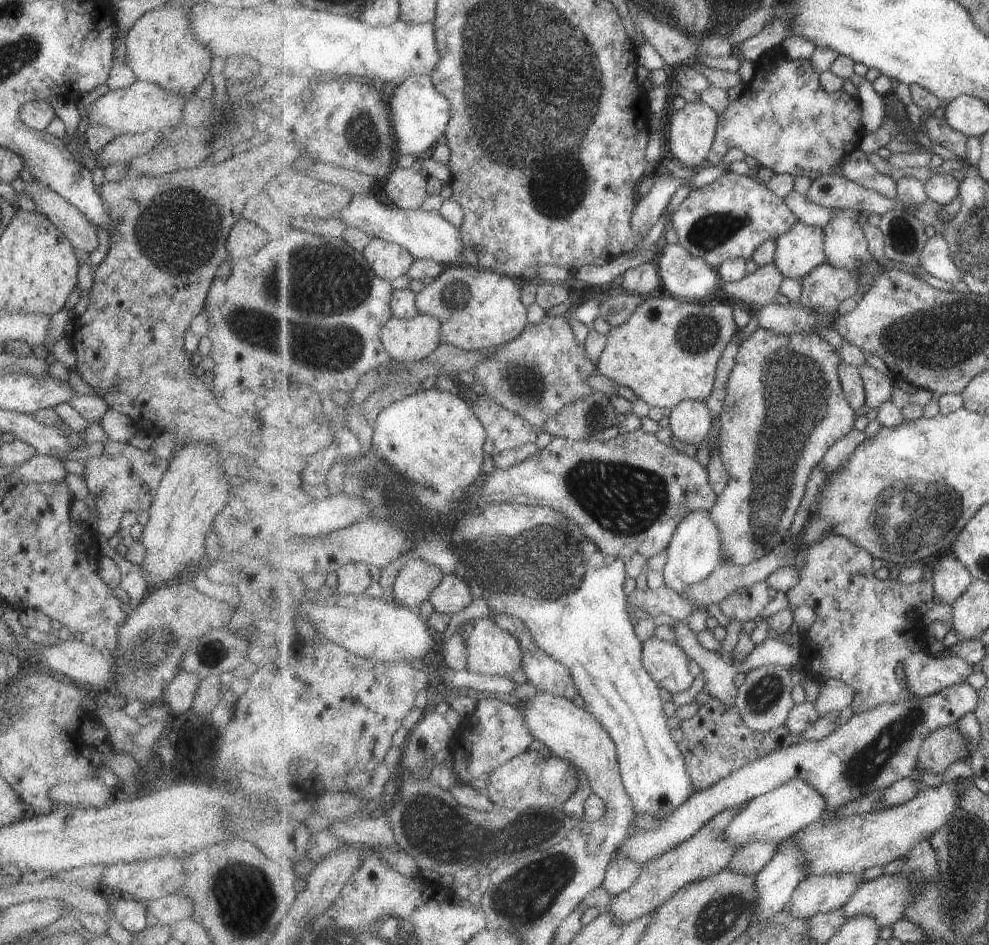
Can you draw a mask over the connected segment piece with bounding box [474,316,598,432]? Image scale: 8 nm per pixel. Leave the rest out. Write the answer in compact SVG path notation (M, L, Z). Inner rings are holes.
M545 316L540 323L529 324L514 341L499 346L495 350L496 353L492 357L488 357L476 366L474 372L477 382L485 388L485 394L492 396L501 406L518 412L532 422L539 432L544 430L546 420L560 411L567 403L596 391L585 380L592 372L597 373L595 370L598 368L598 361L591 362L587 358L585 346L578 342L571 322L567 322L563 316Z

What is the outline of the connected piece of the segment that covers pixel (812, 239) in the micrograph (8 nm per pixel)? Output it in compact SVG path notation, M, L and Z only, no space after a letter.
M797 221L789 232L778 238L775 262L784 278L801 282L810 272L828 260L826 231Z

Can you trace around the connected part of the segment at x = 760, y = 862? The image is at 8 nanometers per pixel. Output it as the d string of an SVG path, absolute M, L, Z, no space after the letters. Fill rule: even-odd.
M756 842L743 846L738 850L729 869L740 873L759 874L778 853L777 842Z

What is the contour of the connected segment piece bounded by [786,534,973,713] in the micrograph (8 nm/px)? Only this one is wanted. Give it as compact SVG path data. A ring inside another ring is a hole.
M829 534L817 542L803 547L794 560L794 567L800 572L800 581L797 586L786 592L788 602L795 606L803 604L811 607L817 618L810 629L802 636L800 647L802 658L800 664L806 675L814 680L822 682L830 679L839 679L854 688L854 702L851 709L854 713L860 713L880 704L897 703L913 696L926 697L951 685L965 683L973 674L973 665L959 658L948 650L947 654L931 656L925 650L917 650L917 644L909 644L909 636L905 636L905 614L911 614L919 604L935 602L936 594L931 580L922 578L912 583L904 583L899 579L889 576L879 580L875 576L877 561L874 556L864 548L857 546L850 538L841 535ZM873 636L875 642L887 644L889 650L885 652L885 662L879 662L879 648L873 650ZM891 660L905 660L905 670L902 673L891 672Z

